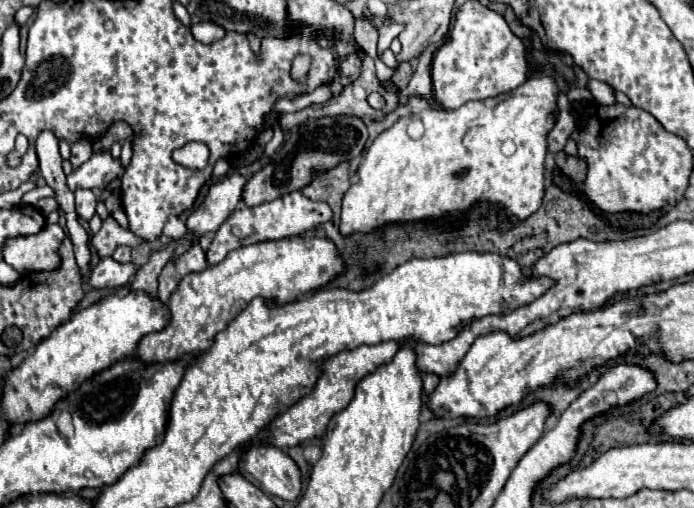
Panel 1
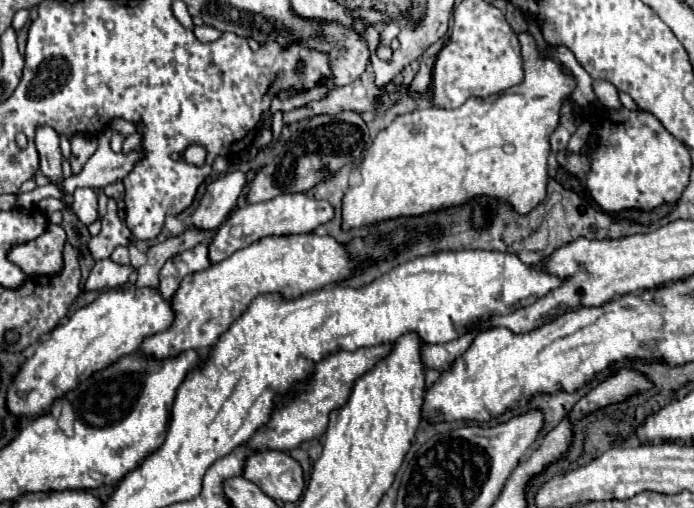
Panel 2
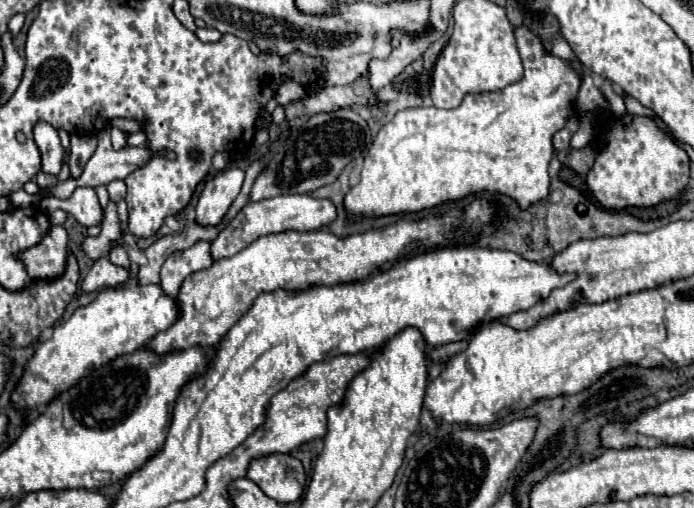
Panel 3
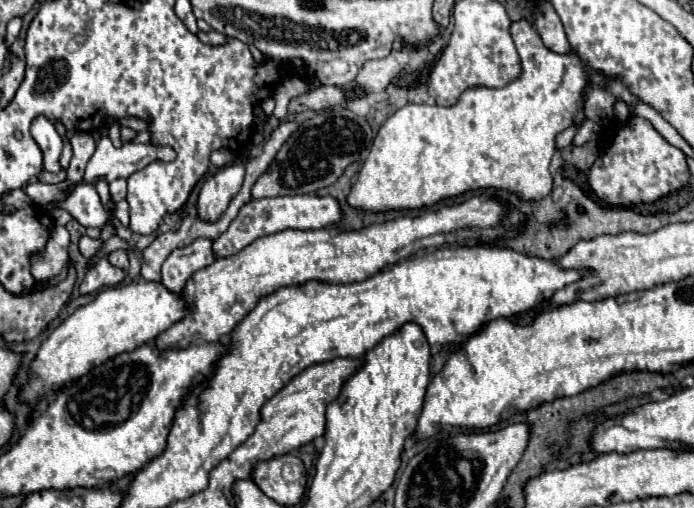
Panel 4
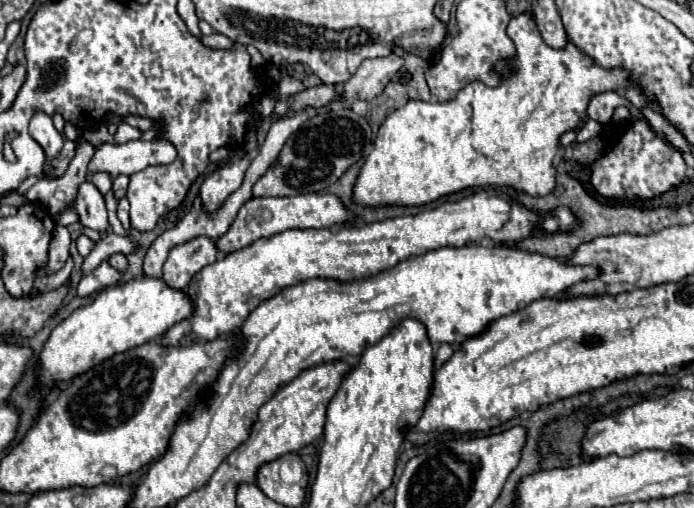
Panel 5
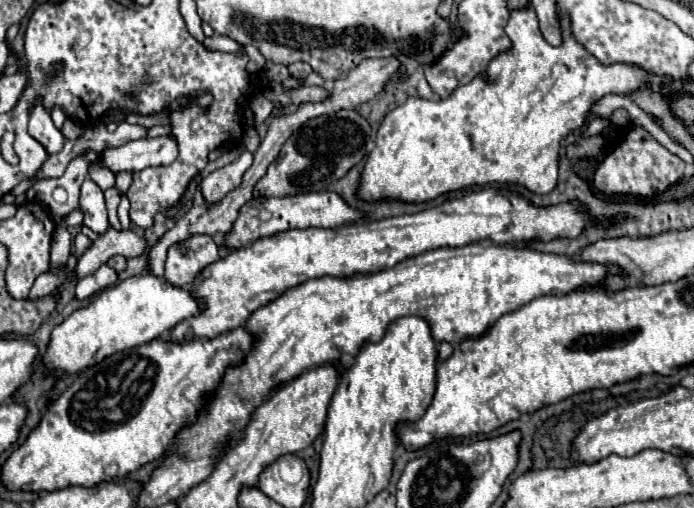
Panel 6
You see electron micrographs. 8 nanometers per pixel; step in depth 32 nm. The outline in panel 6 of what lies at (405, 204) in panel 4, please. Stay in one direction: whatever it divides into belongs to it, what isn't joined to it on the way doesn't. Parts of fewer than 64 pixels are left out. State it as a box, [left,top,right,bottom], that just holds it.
[358,8,670,202]

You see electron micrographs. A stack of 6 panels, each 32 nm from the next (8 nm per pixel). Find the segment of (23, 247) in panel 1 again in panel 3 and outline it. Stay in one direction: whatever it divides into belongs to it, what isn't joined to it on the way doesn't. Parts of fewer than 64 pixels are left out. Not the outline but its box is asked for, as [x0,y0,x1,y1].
[20,226,68,280]

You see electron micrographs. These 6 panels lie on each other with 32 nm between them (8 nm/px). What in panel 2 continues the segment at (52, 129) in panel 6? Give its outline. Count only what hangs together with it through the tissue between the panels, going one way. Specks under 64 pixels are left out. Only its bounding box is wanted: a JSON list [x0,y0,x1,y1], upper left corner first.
[36,126,62,182]

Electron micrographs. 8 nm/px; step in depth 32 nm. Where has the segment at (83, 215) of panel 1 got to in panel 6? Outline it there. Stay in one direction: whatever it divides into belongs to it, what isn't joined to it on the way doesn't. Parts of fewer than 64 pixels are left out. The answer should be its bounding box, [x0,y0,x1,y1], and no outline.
[80,178,110,234]

